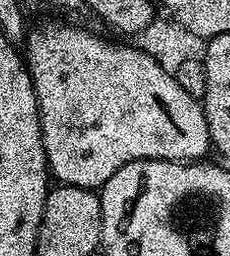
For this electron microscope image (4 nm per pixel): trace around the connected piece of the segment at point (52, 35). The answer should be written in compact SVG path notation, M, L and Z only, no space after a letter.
M45 27L42 31L28 32L29 48L24 48L23 55L27 60L29 75L33 79L33 88L37 94L37 112L41 118L41 136L45 146L45 161L51 172L52 178L58 184L66 187L88 187L99 189L112 175L123 165L140 159L162 159L172 163L196 163L204 160L208 151L211 151L209 130L207 129L207 117L204 106L199 99L179 85L173 73L165 71L159 61L149 56L134 45L124 47L121 43L108 43L101 35L92 35L89 31L83 31L79 27Z

